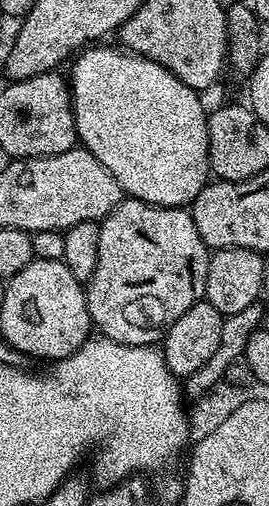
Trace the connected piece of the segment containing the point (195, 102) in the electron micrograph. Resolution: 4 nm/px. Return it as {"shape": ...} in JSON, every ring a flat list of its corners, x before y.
{"shape":[[93,44,88,48,82,49,72,59,73,75,70,73,67,78,73,99,73,115,75,116,75,128,77,129,80,145,84,149,90,150,99,160,99,164,103,164,103,168,107,168,107,172,111,172,111,176,115,176,115,180,119,180,122,191,128,197,138,198,152,206,192,207,195,196,199,196,199,192,203,192,203,188,211,178,209,145,207,144,209,119,207,117,207,109,205,110,204,104,201,103,202,95,198,91,191,89,187,84,183,84,183,80,179,80,167,68,163,68,143,56,131,54,128,50,118,48,116,45,114,45,115,47,101,45,105,44]]}

